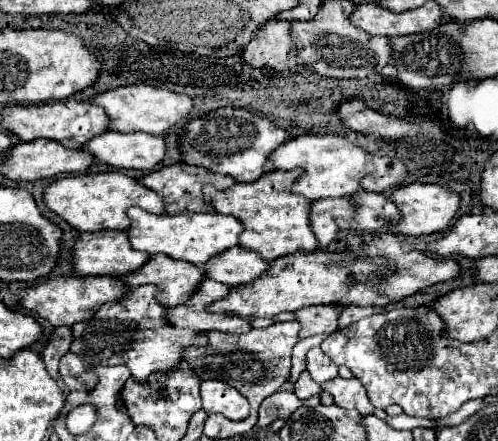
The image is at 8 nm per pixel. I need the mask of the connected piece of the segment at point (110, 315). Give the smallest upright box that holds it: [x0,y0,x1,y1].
[70,285,208,381]

